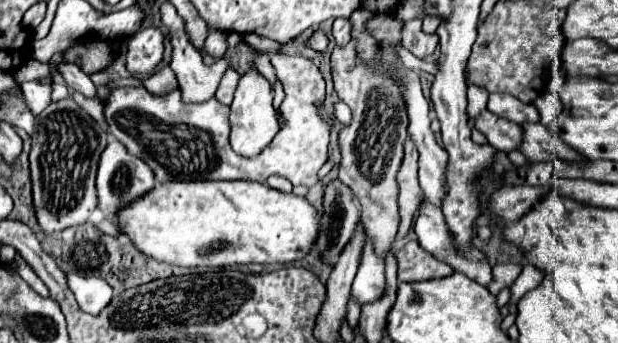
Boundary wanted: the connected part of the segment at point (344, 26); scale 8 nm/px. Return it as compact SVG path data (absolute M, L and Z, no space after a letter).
M336 19L334 21L334 27L332 27L332 35L336 39L336 45L338 47L344 47L346 43L350 43L352 35L350 35L350 21L348 19Z

